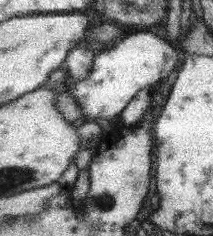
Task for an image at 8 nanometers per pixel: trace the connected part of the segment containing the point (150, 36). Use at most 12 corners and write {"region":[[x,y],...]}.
{"region":[[152,32],[96,51],[67,92],[84,121],[118,121],[140,90],[160,90],[178,48]]}

